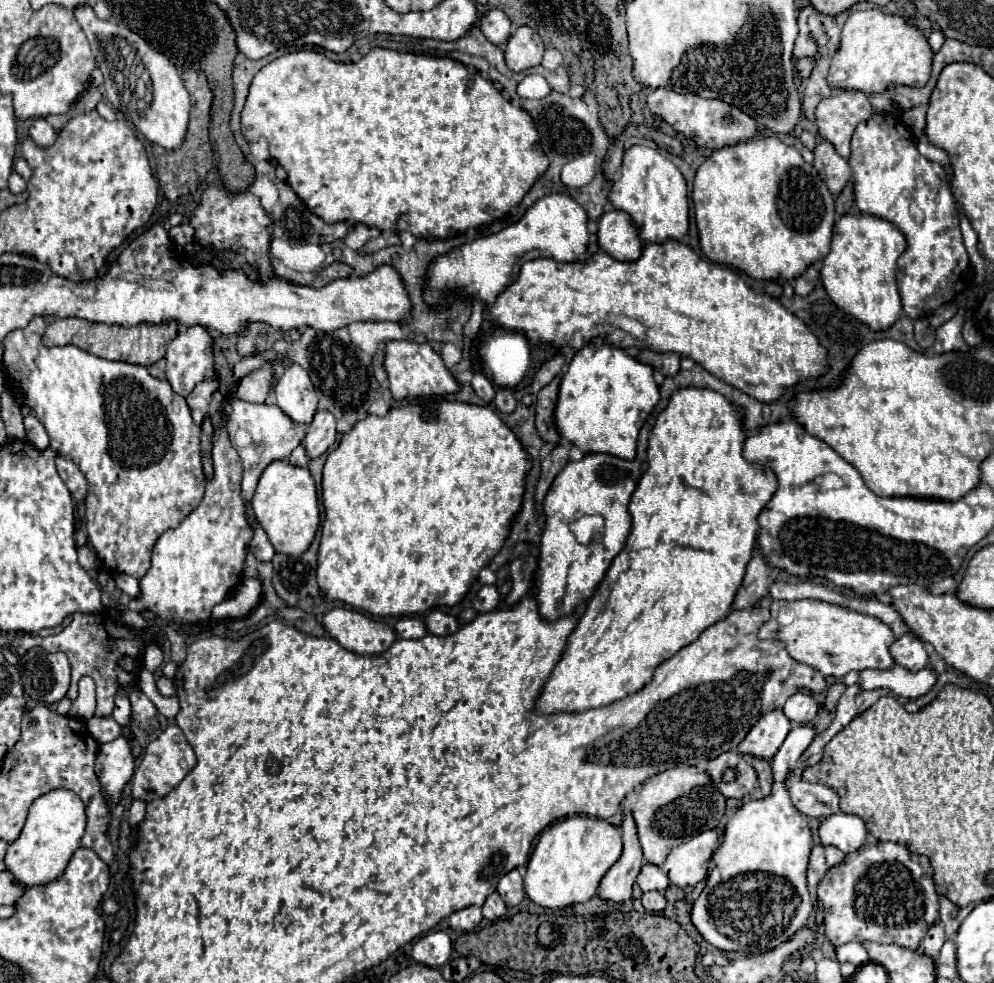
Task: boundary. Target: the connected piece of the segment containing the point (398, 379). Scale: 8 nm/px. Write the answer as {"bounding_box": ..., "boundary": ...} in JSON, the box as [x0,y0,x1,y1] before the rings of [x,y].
{"bounding_box":[385,340,461,400],"boundary":[[[407,340],[387,342],[385,370],[389,376],[389,390],[395,400],[405,400],[415,396],[443,396],[461,390],[461,384],[455,380],[455,376],[445,366],[441,356],[429,344],[417,344]]]}

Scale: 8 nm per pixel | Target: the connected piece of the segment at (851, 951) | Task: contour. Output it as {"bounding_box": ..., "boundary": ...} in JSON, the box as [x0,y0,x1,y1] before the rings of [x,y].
{"bounding_box":[835,942,869,966],"boundary":[[[859,942],[841,944],[839,948],[835,948],[835,954],[837,954],[837,960],[839,962],[851,962],[855,966],[863,966],[869,960],[867,950]]]}

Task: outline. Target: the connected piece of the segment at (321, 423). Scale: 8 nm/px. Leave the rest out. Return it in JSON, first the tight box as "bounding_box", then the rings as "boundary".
{"bounding_box":[303,410,337,458],"boundary":[[[319,410],[313,422],[307,426],[307,436],[303,440],[303,446],[307,448],[309,458],[317,458],[329,450],[335,438],[337,438],[337,432],[335,432],[333,414],[327,410]]]}

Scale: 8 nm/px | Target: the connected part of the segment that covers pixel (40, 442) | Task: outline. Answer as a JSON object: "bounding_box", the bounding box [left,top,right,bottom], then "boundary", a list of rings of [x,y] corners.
{"bounding_box":[23,416,49,450],"boundary":[[[23,416],[23,422],[25,422],[25,430],[27,430],[27,442],[39,450],[47,448],[49,438],[47,438],[43,424],[35,416]]]}

